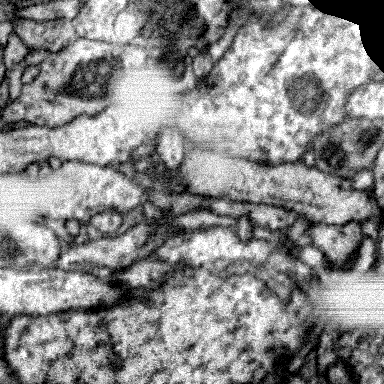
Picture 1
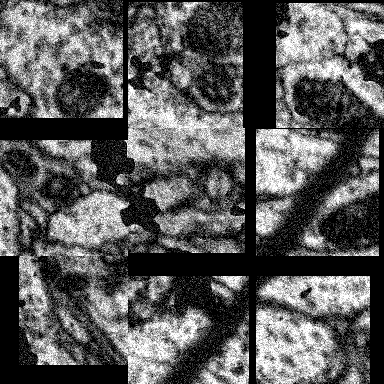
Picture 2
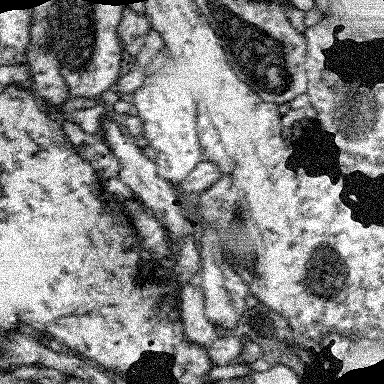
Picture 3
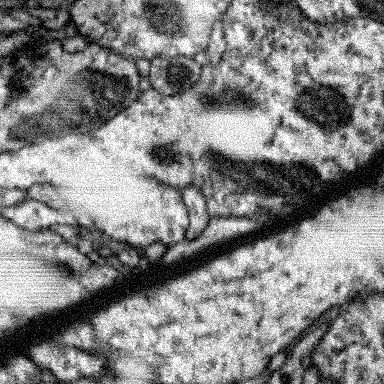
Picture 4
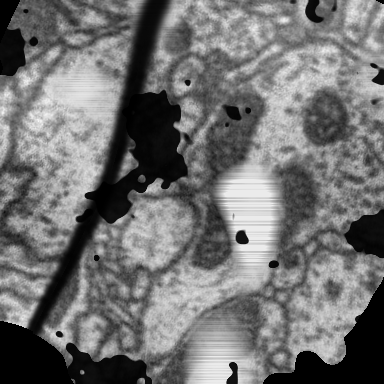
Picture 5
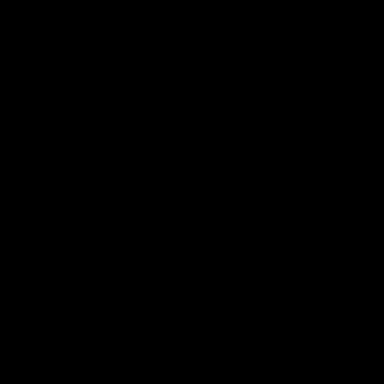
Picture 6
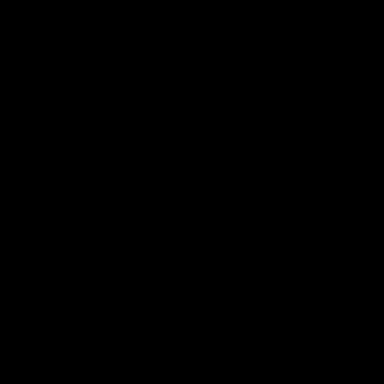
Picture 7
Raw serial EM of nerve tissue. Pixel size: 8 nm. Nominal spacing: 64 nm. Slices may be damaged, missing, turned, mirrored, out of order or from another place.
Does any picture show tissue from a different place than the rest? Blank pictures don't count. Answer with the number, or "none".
none

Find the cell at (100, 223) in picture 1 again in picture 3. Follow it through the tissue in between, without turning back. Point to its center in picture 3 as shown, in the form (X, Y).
(132, 123)

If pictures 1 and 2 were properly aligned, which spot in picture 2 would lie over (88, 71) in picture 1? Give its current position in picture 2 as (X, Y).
(332, 92)

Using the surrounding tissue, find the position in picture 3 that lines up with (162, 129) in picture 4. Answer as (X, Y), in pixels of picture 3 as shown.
(252, 133)

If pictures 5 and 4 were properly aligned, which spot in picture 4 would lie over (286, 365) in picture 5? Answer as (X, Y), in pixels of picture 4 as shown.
(80, 31)

